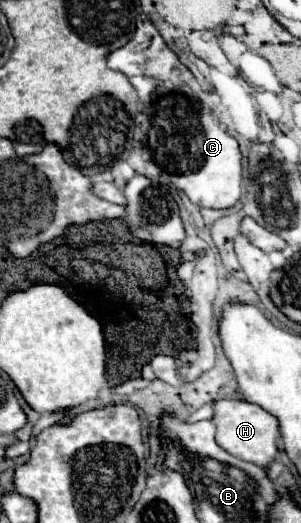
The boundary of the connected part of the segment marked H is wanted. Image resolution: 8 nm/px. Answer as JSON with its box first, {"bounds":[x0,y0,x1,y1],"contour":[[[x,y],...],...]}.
{"bounds":[213,400,279,468],"contour":[[[217,400],[213,422],[217,426],[215,440],[229,454],[253,462],[257,466],[267,468],[277,456],[277,438],[279,438],[279,422],[273,414],[263,410],[257,404],[241,402],[241,400]]]}

